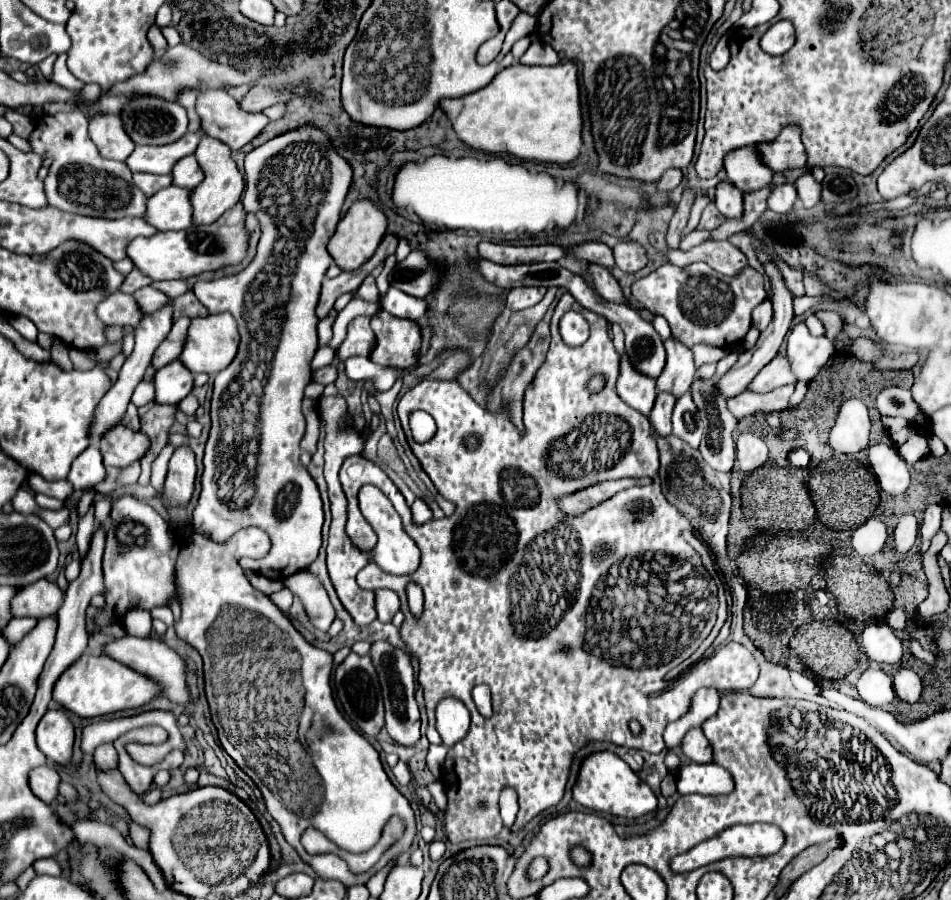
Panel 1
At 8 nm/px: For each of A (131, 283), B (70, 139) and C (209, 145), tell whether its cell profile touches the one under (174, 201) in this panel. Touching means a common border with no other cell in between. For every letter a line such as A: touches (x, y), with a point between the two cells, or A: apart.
A: apart
B: touches (146, 206)
C: touches (192, 207)

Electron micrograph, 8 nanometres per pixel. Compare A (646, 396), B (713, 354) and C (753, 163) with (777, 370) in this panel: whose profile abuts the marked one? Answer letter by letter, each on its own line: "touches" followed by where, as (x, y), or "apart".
A: apart
B: apart
C: apart

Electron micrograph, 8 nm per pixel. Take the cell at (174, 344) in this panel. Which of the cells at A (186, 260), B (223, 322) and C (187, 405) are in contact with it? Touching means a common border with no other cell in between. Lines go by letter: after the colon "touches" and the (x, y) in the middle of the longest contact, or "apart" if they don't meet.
A: apart
B: touches (186, 340)
C: apart

